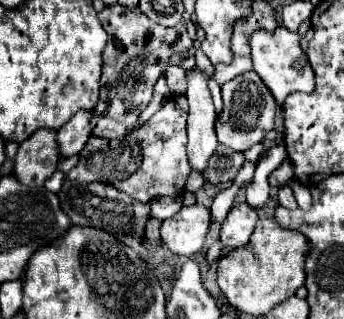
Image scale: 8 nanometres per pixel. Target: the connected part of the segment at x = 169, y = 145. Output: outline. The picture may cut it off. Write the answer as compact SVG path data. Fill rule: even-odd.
M175 96L167 104L161 106L141 128L137 128L131 136L133 152L137 158L125 158L125 136L121 140L107 140L91 136L81 150L79 164L67 174L69 180L89 184L103 182L127 192L133 200L151 202L161 196L177 196L185 190L187 176L191 166L187 164L187 116L189 104L187 98Z

